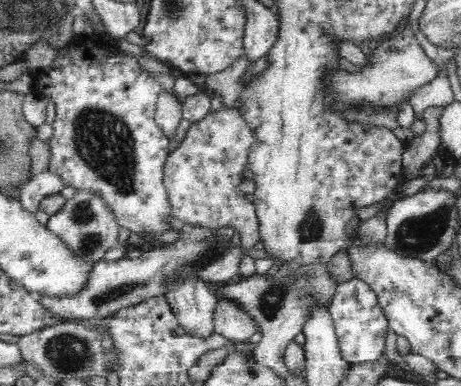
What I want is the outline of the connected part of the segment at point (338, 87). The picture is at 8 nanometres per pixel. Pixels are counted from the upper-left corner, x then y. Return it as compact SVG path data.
M403 20L387 39L373 46L368 66L339 70L330 83L336 93L336 110L346 119L388 127L398 139L409 142L415 134L410 128L402 128L398 124L399 107L403 102L408 102L415 87L432 82L440 74L440 69L424 52L413 30L407 25L408 20Z

